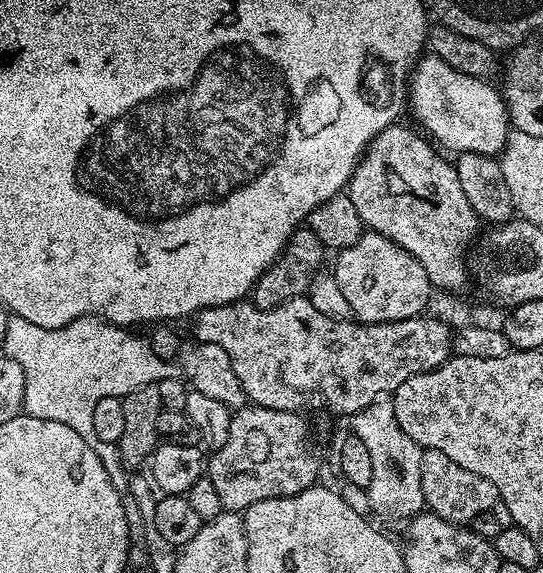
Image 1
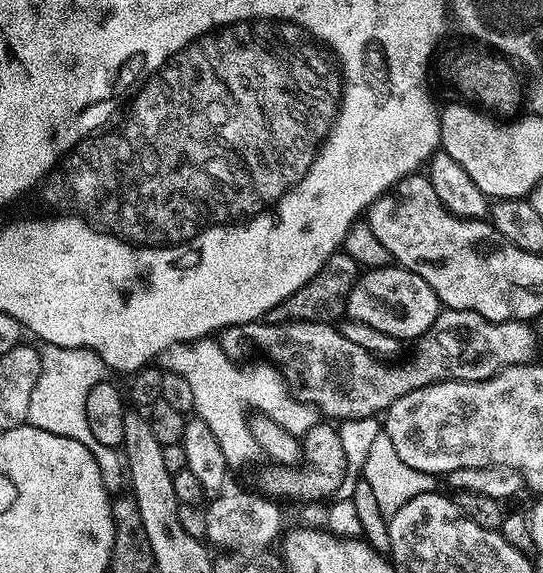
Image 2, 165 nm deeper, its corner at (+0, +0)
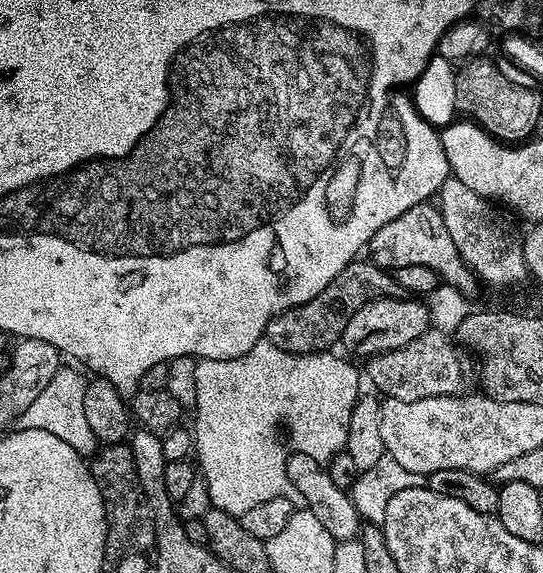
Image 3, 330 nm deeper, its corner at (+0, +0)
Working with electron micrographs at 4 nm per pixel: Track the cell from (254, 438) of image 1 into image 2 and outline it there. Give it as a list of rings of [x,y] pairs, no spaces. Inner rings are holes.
[[[318,422],[306,432],[301,441],[301,457],[302,463],[299,466],[273,465],[263,472],[260,480],[267,488],[264,490],[266,496],[286,496],[290,500],[300,502],[299,504],[319,503],[331,499],[338,486],[347,481],[346,457],[335,425]]]

